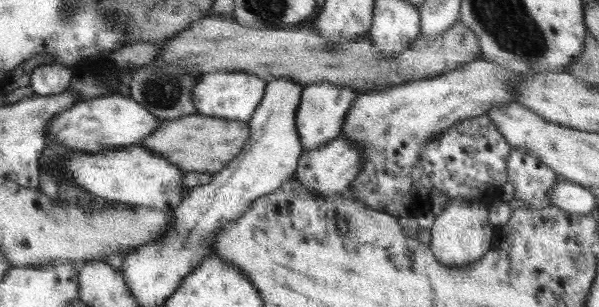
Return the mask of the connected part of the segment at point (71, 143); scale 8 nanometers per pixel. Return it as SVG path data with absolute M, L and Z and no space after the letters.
M106 94L85 101L81 100L70 110L56 114L52 118L47 141L48 143L56 142L81 152L98 153L110 148L140 145L167 121L167 119L156 117L132 97L121 94Z

